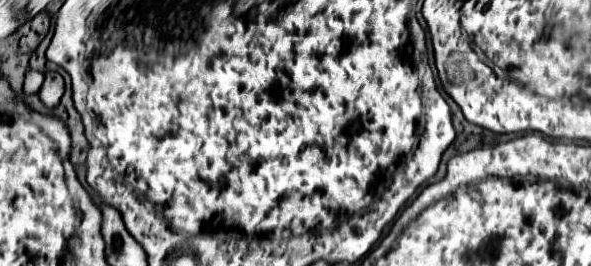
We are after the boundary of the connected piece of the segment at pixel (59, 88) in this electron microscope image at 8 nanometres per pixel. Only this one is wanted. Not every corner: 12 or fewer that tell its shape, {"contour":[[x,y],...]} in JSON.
{"contour":[[46,73],[40,99],[56,107],[64,95],[60,73]]}

